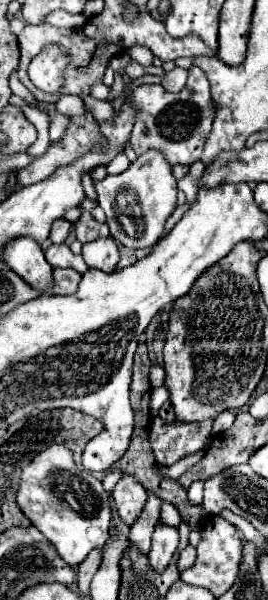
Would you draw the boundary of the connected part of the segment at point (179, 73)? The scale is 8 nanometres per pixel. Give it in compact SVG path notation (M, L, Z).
M175 67L175 69L171 69L171 71L163 77L161 87L163 87L165 91L169 91L169 93L179 93L179 91L185 87L185 81L187 81L187 71Z

